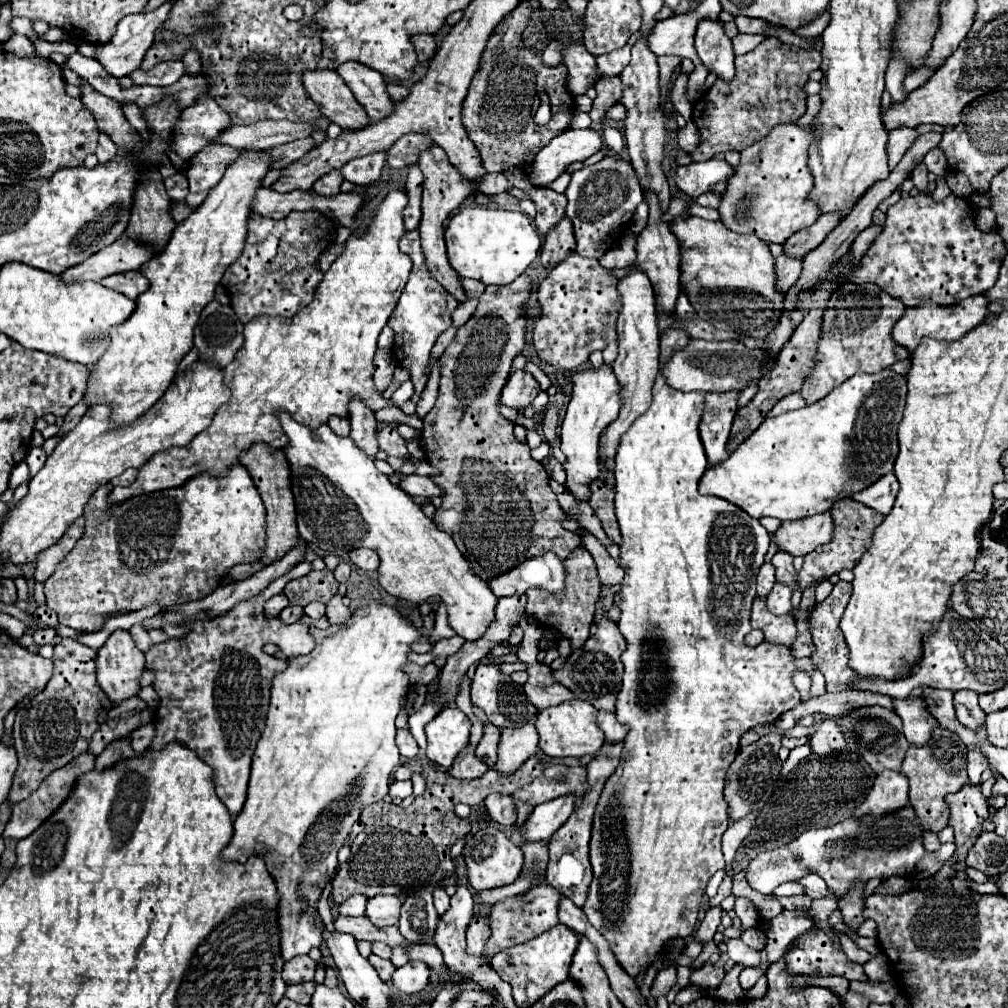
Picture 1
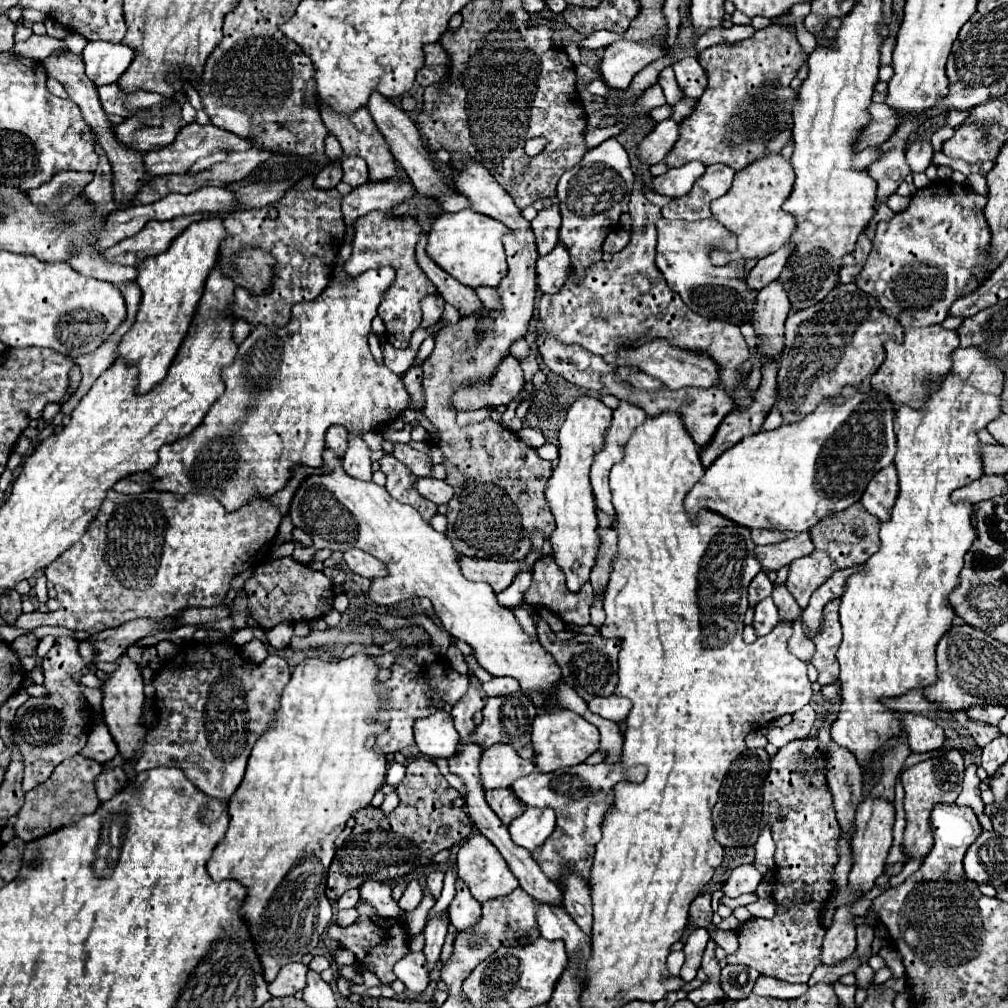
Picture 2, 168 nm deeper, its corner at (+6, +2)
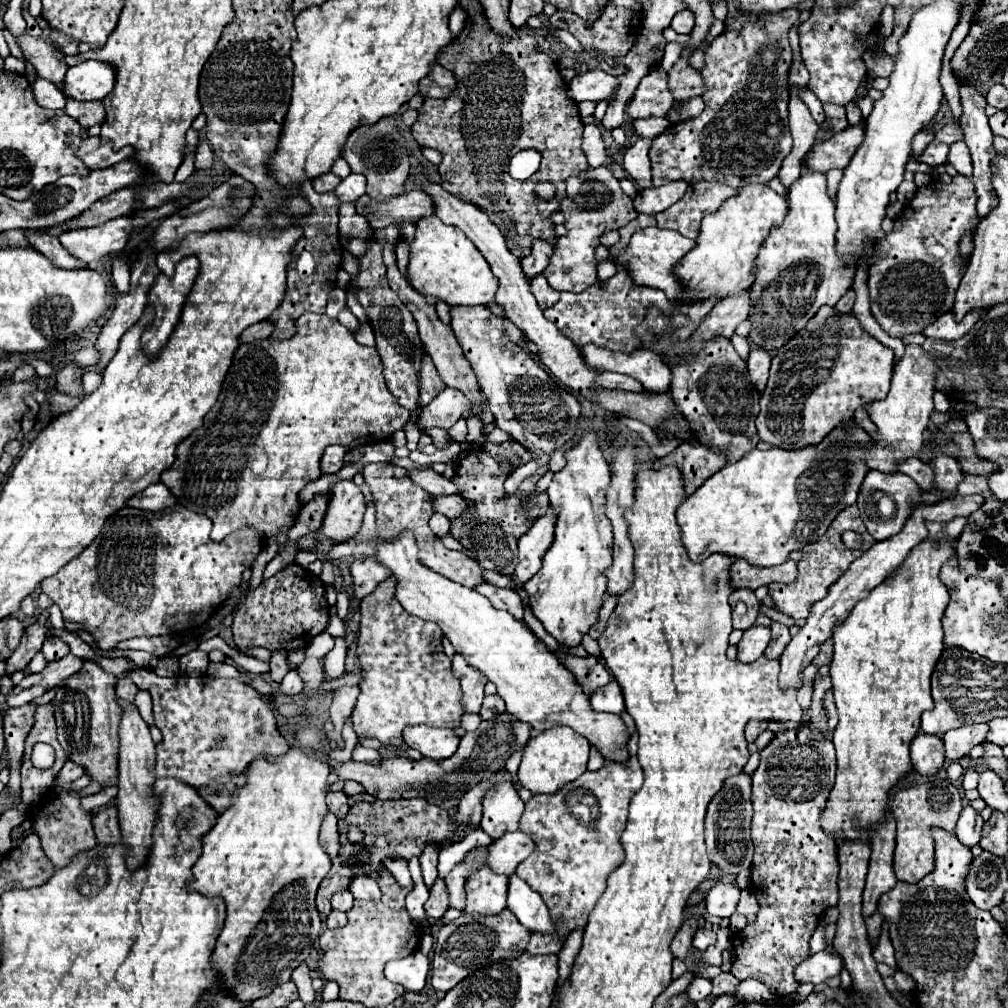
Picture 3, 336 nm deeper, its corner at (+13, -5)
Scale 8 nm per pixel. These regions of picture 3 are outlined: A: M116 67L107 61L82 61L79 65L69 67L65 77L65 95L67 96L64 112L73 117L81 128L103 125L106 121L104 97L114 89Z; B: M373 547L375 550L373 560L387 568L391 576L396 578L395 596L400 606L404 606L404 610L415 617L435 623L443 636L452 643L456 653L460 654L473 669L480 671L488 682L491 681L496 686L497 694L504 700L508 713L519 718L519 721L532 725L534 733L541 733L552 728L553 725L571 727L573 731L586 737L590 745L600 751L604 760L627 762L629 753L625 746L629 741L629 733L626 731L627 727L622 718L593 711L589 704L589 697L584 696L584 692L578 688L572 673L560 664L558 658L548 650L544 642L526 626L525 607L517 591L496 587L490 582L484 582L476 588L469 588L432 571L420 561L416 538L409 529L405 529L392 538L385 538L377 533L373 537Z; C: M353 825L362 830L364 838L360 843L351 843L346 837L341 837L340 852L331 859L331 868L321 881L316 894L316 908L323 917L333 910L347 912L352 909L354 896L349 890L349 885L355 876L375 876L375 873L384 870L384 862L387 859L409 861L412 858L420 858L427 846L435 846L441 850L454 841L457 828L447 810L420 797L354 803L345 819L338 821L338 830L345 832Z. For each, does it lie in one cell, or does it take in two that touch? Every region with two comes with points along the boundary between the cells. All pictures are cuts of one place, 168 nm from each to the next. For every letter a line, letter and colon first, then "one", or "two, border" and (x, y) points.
A: two, border (67, 98), (85, 100), (102, 100)
B: two, border (474, 588), (495, 608), (507, 610), (525, 626)
C: two, border (348, 889), (339, 890), (331, 897), (330, 906), (332, 910)

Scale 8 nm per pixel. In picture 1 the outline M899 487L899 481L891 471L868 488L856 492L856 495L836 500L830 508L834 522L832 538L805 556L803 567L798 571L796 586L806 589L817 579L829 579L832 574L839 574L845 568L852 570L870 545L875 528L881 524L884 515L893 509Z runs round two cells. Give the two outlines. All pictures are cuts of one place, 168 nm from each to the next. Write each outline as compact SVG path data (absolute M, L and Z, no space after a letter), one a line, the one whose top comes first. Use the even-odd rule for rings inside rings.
M891 471L877 480L876 483L871 484L864 490L860 490L860 492L856 492L856 495L850 498L869 506L877 513L887 515L893 509L899 487L899 481L897 481L894 471Z
M851 498L836 500L830 511L834 522L832 538L828 543L821 545L805 556L803 567L798 571L796 582L796 586L800 589L810 587L810 584L822 577L829 579L832 574L839 574L845 568L852 570L870 545L875 528L881 524L884 518L884 514L877 513L876 510L872 510L869 506Z

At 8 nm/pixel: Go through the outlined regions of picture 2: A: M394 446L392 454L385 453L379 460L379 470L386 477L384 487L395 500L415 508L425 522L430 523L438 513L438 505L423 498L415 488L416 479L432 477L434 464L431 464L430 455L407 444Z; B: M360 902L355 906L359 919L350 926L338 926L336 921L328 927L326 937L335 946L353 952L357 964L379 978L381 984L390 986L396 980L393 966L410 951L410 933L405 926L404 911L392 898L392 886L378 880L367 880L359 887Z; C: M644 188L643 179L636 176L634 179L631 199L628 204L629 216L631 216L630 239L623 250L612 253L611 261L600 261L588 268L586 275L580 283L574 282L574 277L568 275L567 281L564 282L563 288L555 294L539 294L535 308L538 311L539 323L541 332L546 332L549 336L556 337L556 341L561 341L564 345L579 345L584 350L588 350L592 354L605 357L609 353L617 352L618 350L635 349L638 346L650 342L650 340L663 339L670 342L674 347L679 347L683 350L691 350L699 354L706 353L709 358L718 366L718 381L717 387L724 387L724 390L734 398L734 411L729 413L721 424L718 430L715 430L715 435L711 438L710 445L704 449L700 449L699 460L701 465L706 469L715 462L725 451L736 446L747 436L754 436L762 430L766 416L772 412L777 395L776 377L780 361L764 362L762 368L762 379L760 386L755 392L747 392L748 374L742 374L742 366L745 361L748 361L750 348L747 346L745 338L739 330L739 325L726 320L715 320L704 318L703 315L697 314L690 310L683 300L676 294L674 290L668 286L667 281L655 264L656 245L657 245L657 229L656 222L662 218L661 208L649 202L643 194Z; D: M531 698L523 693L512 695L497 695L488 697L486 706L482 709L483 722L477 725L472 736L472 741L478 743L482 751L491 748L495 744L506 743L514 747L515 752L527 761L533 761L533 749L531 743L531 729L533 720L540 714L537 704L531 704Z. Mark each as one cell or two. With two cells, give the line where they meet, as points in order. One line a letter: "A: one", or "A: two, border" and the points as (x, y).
A: two, border (391, 454), (405, 465), (418, 477)
B: two, border (360, 899), (368, 901), (382, 917), (402, 916)
C: two, border (756, 393), (752, 401), (745, 408), (734, 409)
D: one

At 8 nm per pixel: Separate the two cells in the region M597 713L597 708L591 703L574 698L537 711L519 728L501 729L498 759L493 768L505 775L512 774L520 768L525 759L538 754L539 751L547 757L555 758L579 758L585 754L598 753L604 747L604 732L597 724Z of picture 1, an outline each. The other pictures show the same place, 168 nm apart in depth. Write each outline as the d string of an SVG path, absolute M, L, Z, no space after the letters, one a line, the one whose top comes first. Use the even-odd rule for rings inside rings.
M574 698L537 713L534 724L539 736L539 749L547 757L579 758L585 754L598 753L604 747L604 732L597 724L598 710L591 703Z
M537 712L532 714L519 728L501 729L498 759L493 767L495 770L505 775L512 774L525 759L539 753L539 736L534 724L537 716Z

